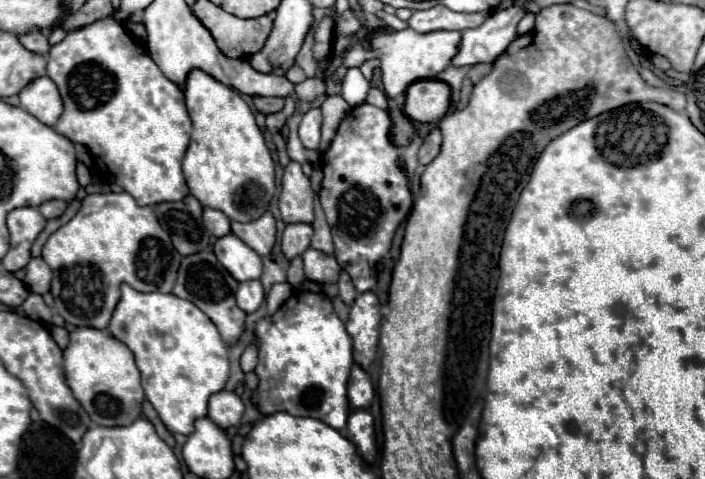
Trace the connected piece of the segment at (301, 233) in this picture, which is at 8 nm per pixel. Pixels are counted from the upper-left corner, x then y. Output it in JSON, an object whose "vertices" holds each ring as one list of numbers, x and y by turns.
{"vertices":[[304,222,288,224,284,230,284,236,282,236,282,252,286,254,286,258,300,256,310,246,312,234,314,234,314,230,310,224,304,224]]}

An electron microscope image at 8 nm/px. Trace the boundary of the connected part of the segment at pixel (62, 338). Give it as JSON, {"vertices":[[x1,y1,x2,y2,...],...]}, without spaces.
{"vertices":[[48,326,48,330,50,330,50,336,54,338,54,342,60,346,60,348,66,348,66,344,68,344,68,330,66,328,60,328,60,326]]}

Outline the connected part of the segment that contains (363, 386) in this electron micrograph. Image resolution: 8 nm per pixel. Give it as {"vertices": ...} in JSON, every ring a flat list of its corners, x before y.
{"vertices":[[354,364,354,368,352,368,348,396,350,396,352,408,368,408,374,398,374,386,372,386,370,374,358,364]]}

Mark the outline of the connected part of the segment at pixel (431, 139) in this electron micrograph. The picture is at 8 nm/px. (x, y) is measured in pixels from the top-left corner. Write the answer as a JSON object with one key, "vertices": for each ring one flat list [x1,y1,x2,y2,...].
{"vertices":[[432,130,432,132,428,134,428,138,424,140,420,152,418,152,418,162,420,162,420,164,430,164,430,162,438,156,440,144,442,144,442,134,440,134,438,130]]}

